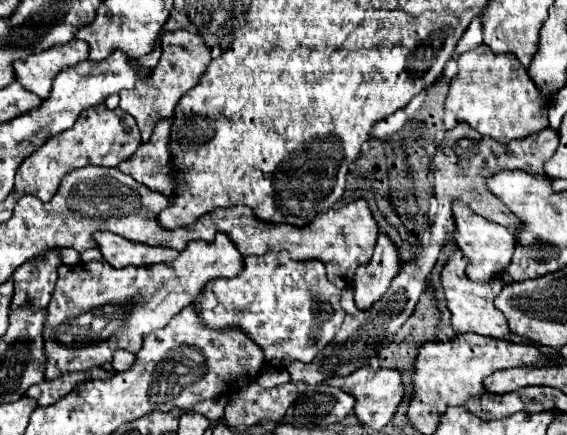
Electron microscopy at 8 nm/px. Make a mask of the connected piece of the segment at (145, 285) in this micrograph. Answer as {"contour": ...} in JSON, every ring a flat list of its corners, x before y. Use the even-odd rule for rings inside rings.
{"contour":[[216,233,212,243,206,241,190,241,186,249,168,263,156,263,150,267,124,267,114,269,106,261,90,261,76,265,60,265,58,281,48,305,48,317,44,321,44,355,46,355,46,379,62,377,64,373,88,371,90,367,102,367,112,361,116,349,126,349,130,353,138,353,142,347,142,337,146,337,154,329,162,329,168,321,180,313,184,307,192,303,192,299,204,289,204,285,218,277,236,277,240,273,242,255,232,245,226,233]]}

